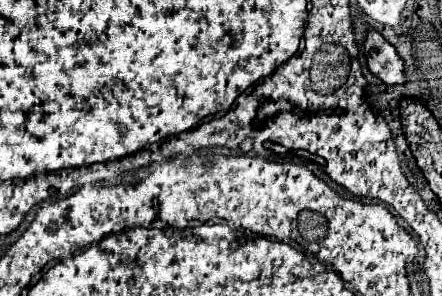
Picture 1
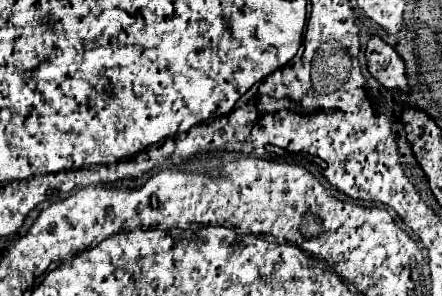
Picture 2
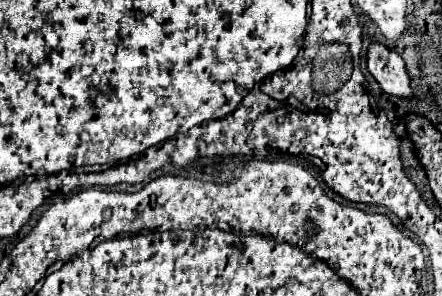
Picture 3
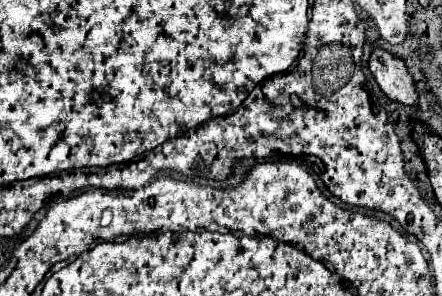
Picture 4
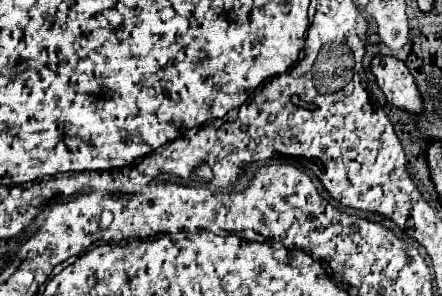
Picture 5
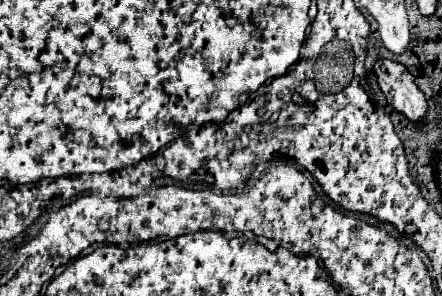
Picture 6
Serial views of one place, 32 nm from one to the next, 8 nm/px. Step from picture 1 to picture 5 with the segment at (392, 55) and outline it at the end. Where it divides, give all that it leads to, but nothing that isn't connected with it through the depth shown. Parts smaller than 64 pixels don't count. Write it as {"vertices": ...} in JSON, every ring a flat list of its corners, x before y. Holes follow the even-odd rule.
{"vertices":[[378,54,372,60,372,72,374,72,378,86,382,88,386,100,392,106,396,106,412,116,418,116,424,112,422,94,416,88,416,82,404,62]]}

